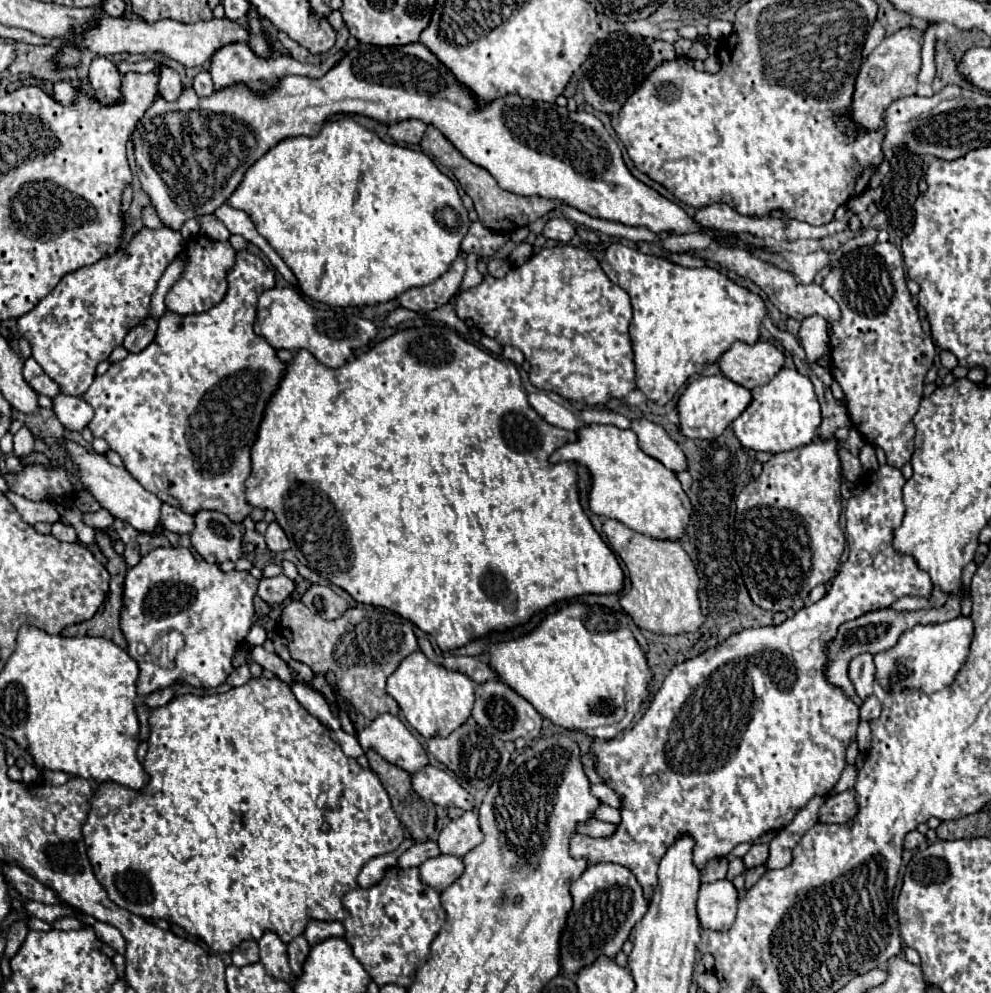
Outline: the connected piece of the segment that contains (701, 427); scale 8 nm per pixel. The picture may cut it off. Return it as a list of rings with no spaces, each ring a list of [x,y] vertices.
[[[723,375],[713,377],[699,377],[697,381],[689,383],[685,393],[677,401],[679,411],[679,433],[687,439],[715,439],[719,437],[743,409],[751,403],[751,391],[727,381]]]

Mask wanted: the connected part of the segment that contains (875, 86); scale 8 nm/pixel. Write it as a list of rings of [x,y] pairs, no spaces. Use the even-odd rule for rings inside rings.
[[[903,27],[893,35],[887,35],[879,47],[863,61],[857,83],[855,83],[855,97],[851,105],[851,117],[855,123],[865,131],[883,129],[883,113],[885,109],[907,95],[917,93],[917,75],[921,69],[921,37],[923,29],[919,27]]]

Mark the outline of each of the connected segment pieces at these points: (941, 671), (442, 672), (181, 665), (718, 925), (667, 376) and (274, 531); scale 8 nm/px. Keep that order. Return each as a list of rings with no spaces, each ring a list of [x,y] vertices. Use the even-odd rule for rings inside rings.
[[[959,615],[951,621],[945,623],[935,623],[935,625],[915,625],[913,629],[907,629],[901,633],[899,641],[895,647],[891,647],[887,653],[875,655],[875,665],[877,665],[877,683],[883,689],[921,689],[923,693],[935,693],[943,687],[947,687],[959,669],[965,665],[965,659],[969,655],[969,645],[973,639],[973,619]],[[895,663],[903,663],[913,675],[901,679],[895,687],[889,685],[889,675],[895,671]]]
[[[421,651],[407,655],[387,679],[387,695],[399,703],[409,725],[425,739],[435,735],[447,737],[467,721],[475,699],[473,689],[475,683],[469,677],[463,677],[463,673],[451,673],[449,669],[431,663]]]
[[[185,547],[153,549],[141,557],[141,561],[127,571],[119,621],[119,627],[129,643],[127,651],[139,665],[137,693],[149,695],[173,685],[175,681],[207,689],[223,685],[233,671],[231,659],[239,643],[255,623],[253,597],[257,593],[257,585],[259,579],[255,579],[249,571],[223,573],[219,565],[211,565],[203,559],[197,561]],[[167,609],[181,611],[167,619]],[[169,631],[181,633],[185,643],[173,659],[177,675],[167,675],[167,667],[157,665],[149,653],[157,637]],[[139,643],[145,645],[145,653],[139,653]]]
[[[731,881],[703,883],[697,899],[697,917],[703,929],[729,931],[737,913],[737,891]]]
[[[621,243],[609,245],[601,261],[601,267],[607,273],[607,277],[619,287],[623,287],[631,297],[633,321],[629,333],[635,353],[637,387],[659,405],[665,405],[691,375],[697,375],[705,369],[705,365],[715,363],[721,357],[721,353],[731,347],[731,343],[755,343],[759,339],[759,327],[763,317],[767,315],[763,299],[757,293],[737,285],[733,279],[729,279],[715,267],[681,267],[665,257],[645,255]]]
[[[277,521],[269,523],[269,527],[265,531],[265,541],[267,541],[267,547],[271,551],[275,551],[275,553],[289,549],[289,539],[285,537],[285,533],[283,533],[283,529],[281,529],[281,525]]]

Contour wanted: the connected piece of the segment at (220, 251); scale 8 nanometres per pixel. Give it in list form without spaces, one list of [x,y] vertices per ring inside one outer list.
[[[197,235],[185,245],[187,249],[187,269],[181,279],[169,289],[165,297],[165,307],[173,313],[201,313],[211,305],[217,305],[227,293],[227,269],[235,263],[235,249],[229,241],[211,241],[205,235]]]

